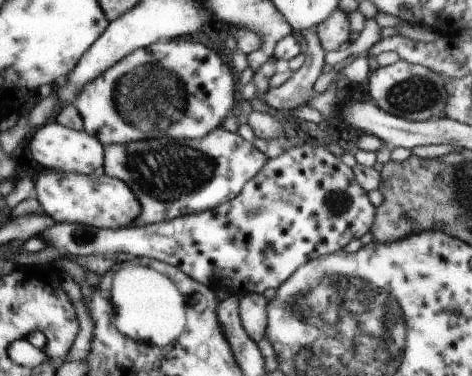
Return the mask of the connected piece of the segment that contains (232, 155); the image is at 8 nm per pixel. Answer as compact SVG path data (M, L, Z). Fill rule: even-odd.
M220 127L202 138L184 142L164 137L107 146L103 169L107 175L123 180L135 191L144 212L134 225L144 226L215 209L242 192L243 186L265 164L266 156L250 141ZM188 168L196 168L196 176L192 176Z

